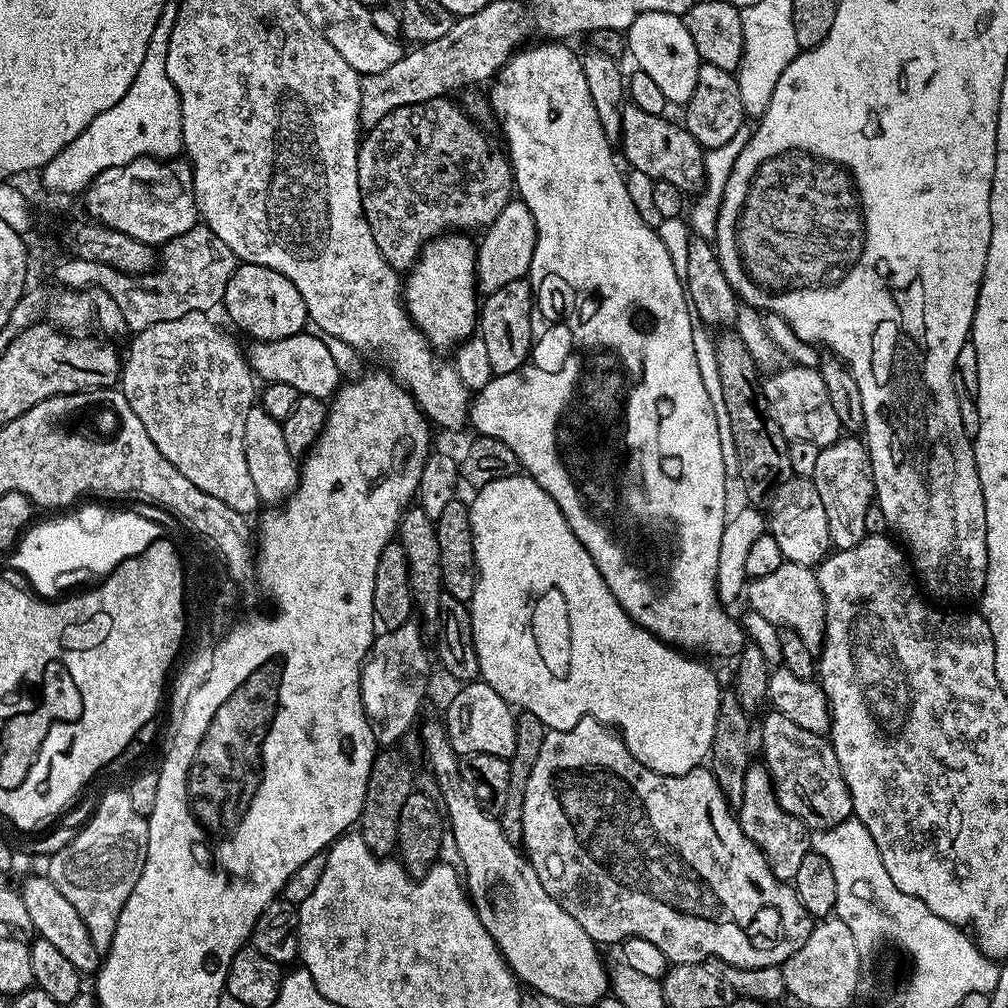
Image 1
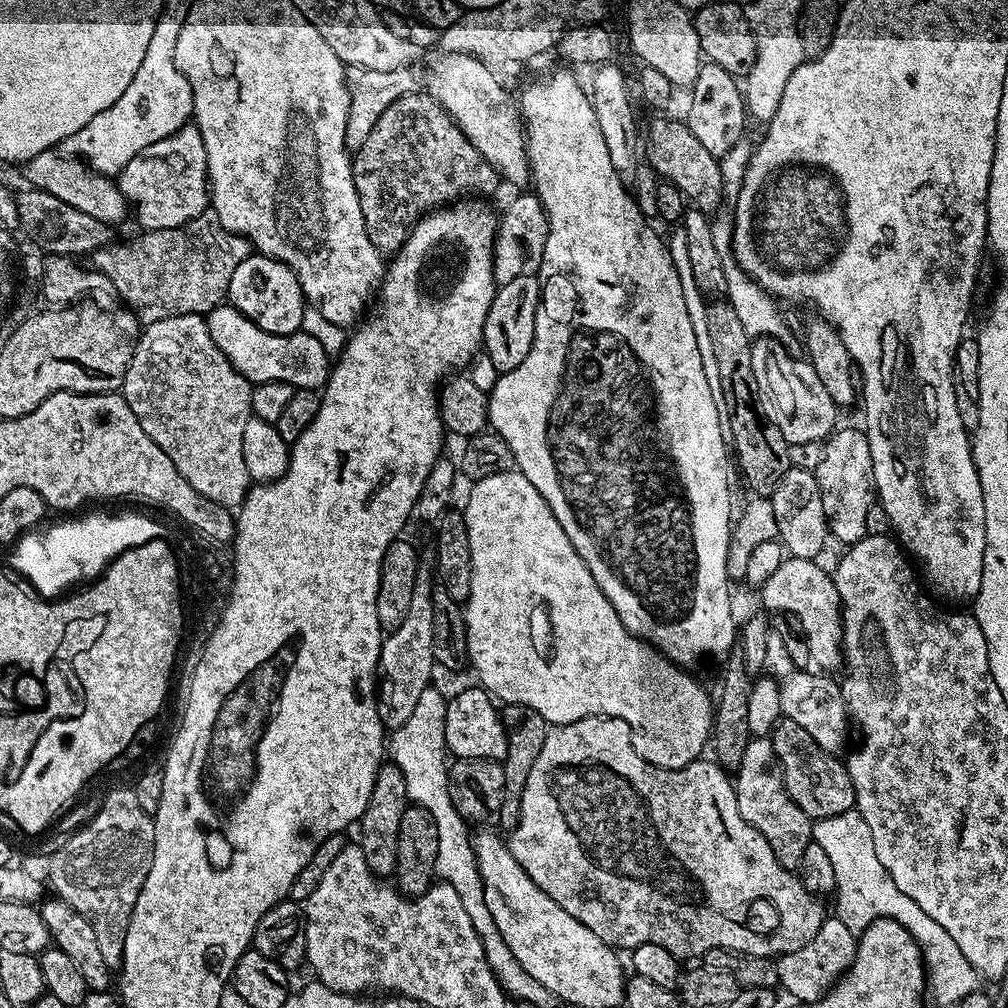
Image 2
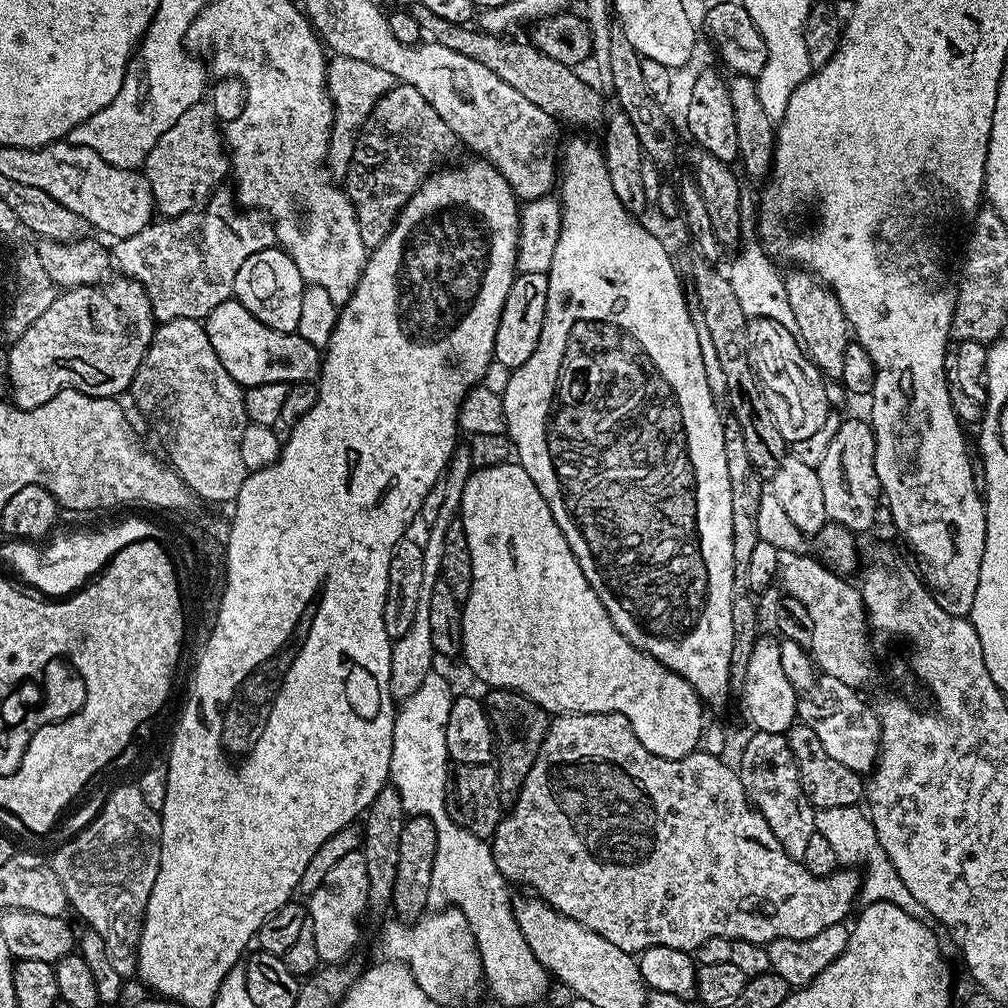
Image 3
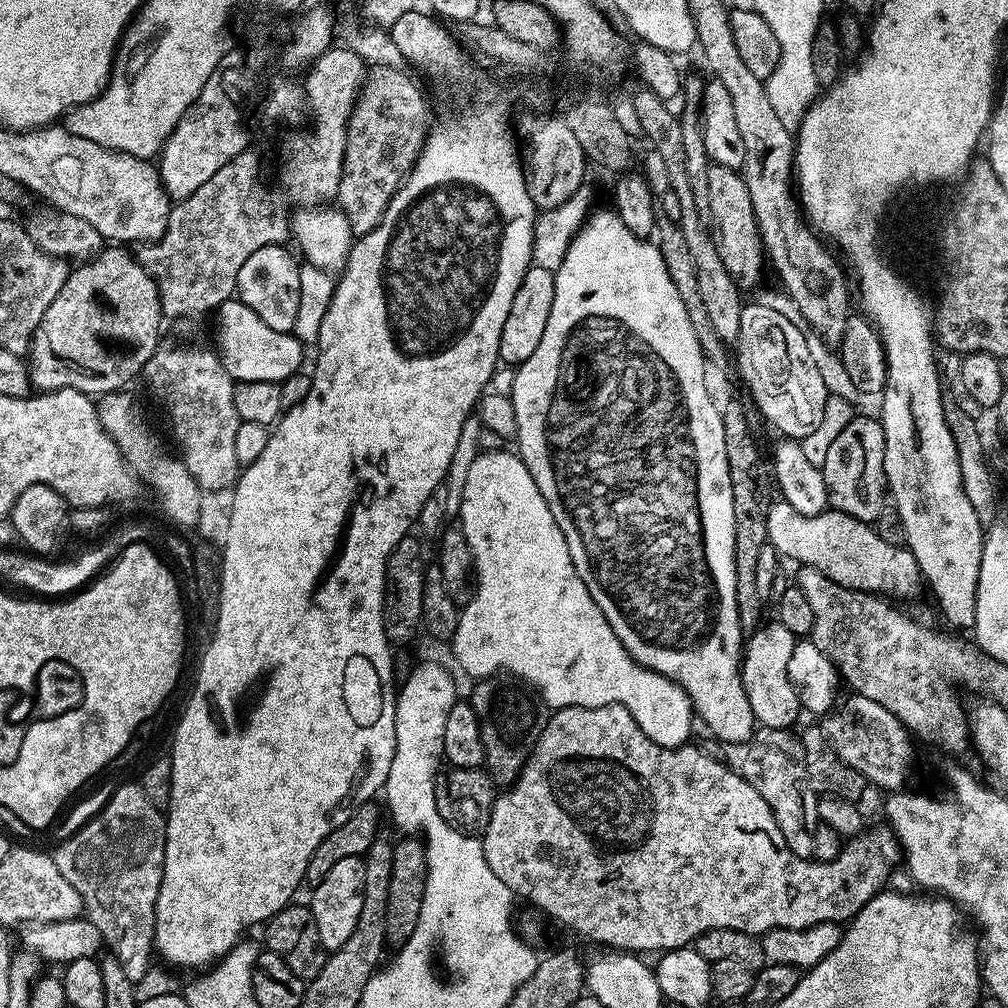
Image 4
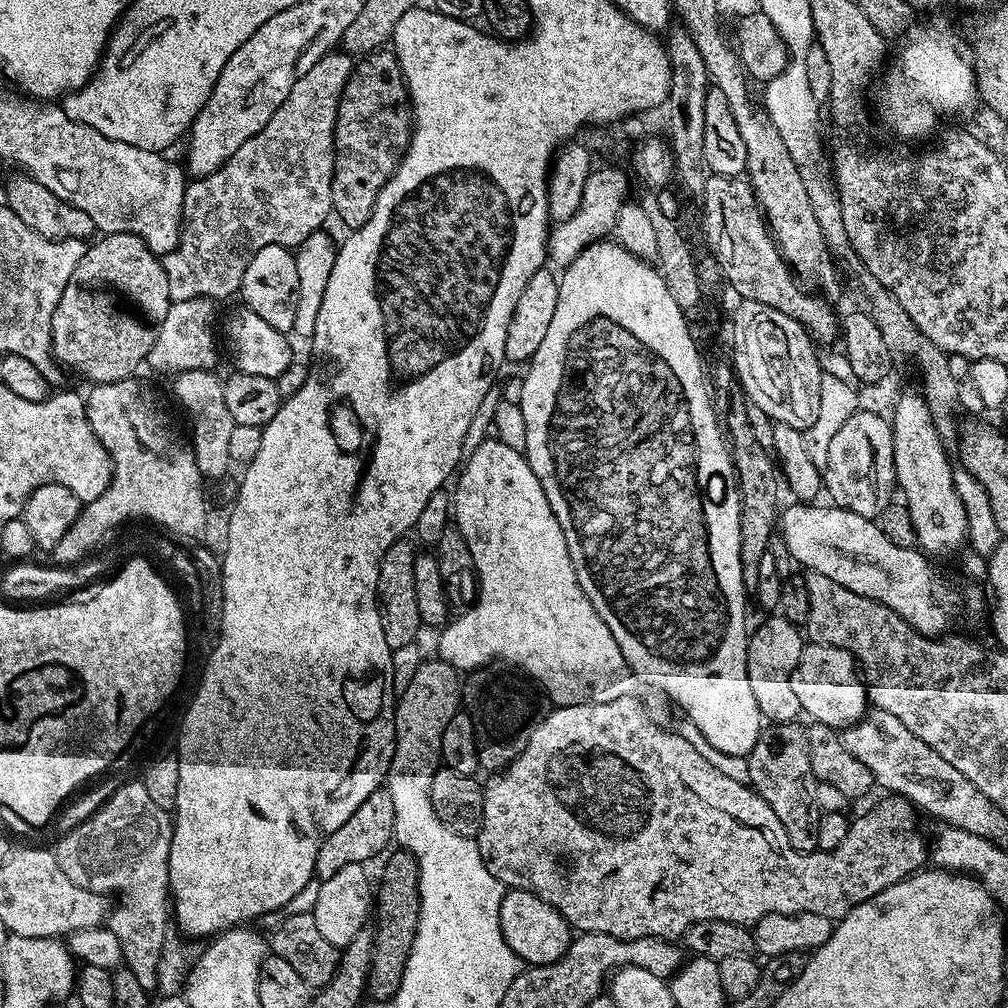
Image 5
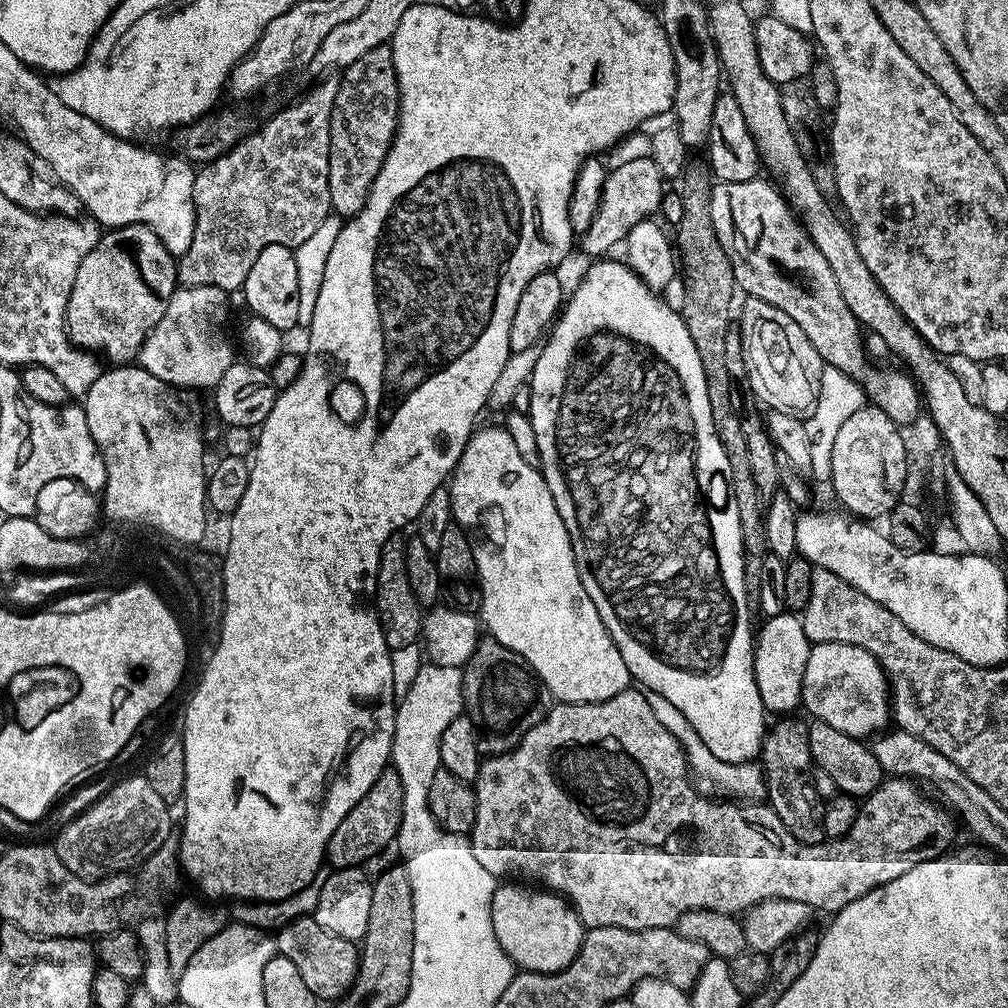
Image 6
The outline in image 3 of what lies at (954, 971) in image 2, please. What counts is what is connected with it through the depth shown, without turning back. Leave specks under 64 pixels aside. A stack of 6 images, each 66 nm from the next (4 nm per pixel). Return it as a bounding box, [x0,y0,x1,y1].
[818,806,910,908]

